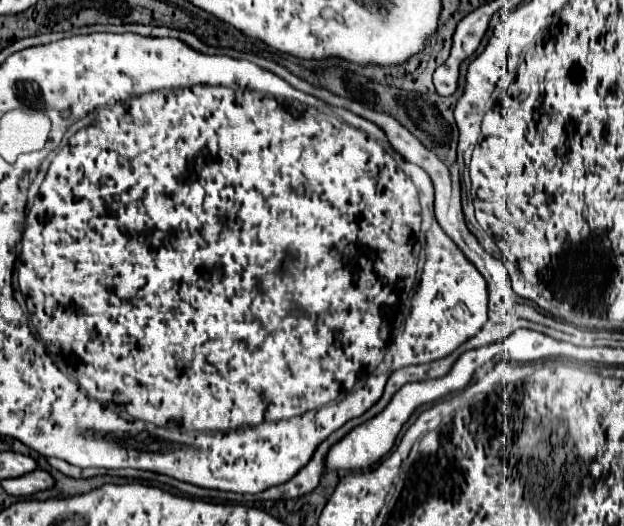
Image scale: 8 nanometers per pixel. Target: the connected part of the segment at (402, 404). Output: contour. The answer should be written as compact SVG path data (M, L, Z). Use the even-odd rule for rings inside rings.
M501 341L497 343L491 343L491 345L485 345L485 347L479 347L479 349L473 349L473 351L467 351L463 353L455 365L451 367L451 371L439 379L427 379L427 381L417 381L417 383L407 383L403 385L391 399L391 403L373 419L365 421L363 425L357 425L351 433L347 433L341 441L337 441L331 449L329 449L329 455L325 457L325 471L339 471L339 469L347 469L347 471L357 471L357 469L369 469L371 465L375 465L381 457L385 457L403 423L409 419L409 415L419 407L419 405L427 405L427 403L433 403L445 395L449 395L451 391L459 391L463 389L469 381L471 381L471 375L475 373L477 367L481 367L483 363L487 363L489 359L493 359L495 355L501 355L505 353L505 345Z

